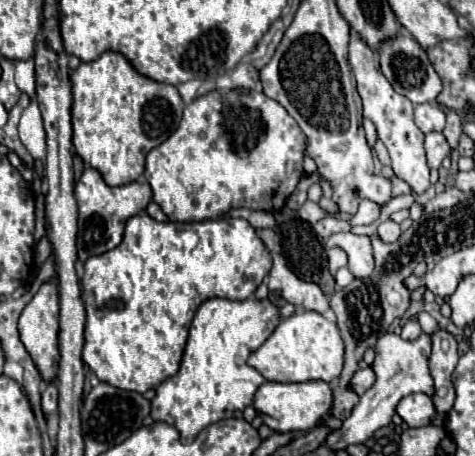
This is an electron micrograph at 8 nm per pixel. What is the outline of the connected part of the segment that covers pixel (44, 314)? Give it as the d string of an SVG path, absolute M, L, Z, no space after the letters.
M44 282L40 286L40 290L36 292L36 296L30 300L30 304L24 308L20 322L18 322L18 330L20 330L20 338L28 350L28 354L32 356L34 364L38 366L42 378L46 382L56 378L58 372L58 360L60 360L60 350L58 350L58 316L60 316L60 296L58 296L58 284L56 282Z

